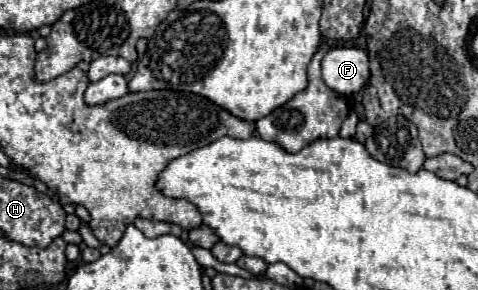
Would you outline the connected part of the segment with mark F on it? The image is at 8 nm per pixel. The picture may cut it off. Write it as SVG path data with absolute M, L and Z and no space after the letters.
M355 47L329 49L321 61L321 67L325 85L341 95L357 93L369 81L367 53Z

